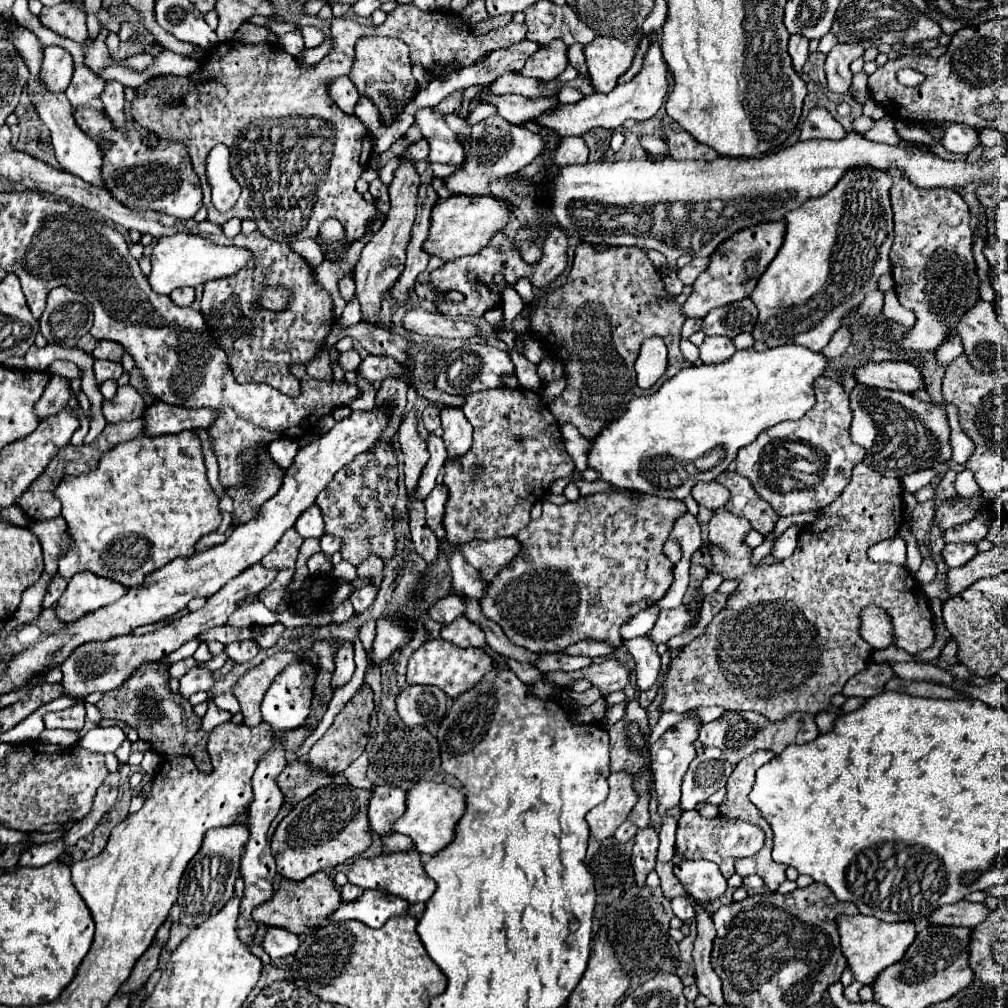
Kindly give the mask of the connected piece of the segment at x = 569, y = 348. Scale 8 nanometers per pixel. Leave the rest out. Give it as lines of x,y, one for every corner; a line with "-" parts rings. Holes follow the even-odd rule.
582,242
576,248
574,266
568,274
566,284
544,296
534,306
528,320
532,330
536,330
542,338
544,346
558,346
556,356
564,362
564,372
568,374
566,390
550,406
552,416
560,424
574,424
586,440
592,440
602,430
602,426
622,416
632,398
656,392
664,380
670,380
682,368
692,366
692,362
688,362
680,352
680,328
684,320
686,318
680,312
680,304
676,304
672,296
664,290
660,272
654,268
654,264
640,248
610,248
604,252
594,252
590,244
-
650,336
662,336
666,340
666,346
670,350
670,368
654,388
642,390
636,386
634,362
638,358
640,344

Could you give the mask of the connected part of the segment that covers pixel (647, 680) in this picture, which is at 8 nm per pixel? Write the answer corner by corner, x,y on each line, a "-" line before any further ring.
648,634
624,640
624,648
636,660
636,684
640,690
648,690
658,676
660,670
660,656
656,652
656,644
650,640

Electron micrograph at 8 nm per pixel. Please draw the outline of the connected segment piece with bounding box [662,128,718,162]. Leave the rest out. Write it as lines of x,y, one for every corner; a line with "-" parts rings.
662,128
664,140
668,142
668,156
676,160
714,160
718,154
704,144
698,144
690,134
684,130
672,130
672,128

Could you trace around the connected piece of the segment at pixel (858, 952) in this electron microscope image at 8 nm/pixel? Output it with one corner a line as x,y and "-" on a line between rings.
844,916
836,918
838,922
838,934
840,934
840,946
842,954
848,960
848,968
854,972
856,980
862,984
872,984
876,976
890,964
896,964
900,956
904,956
906,948
916,938
916,928
912,922
880,922
872,916

